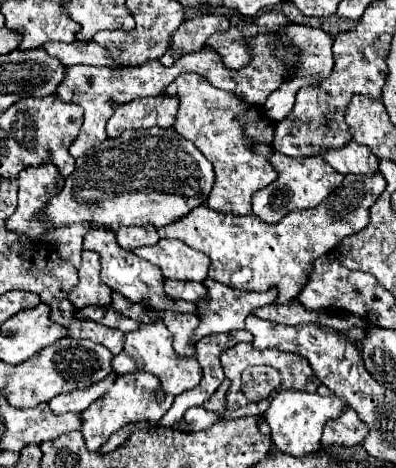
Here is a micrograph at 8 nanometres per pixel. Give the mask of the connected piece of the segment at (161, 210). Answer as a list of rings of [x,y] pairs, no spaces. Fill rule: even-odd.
[[[173,128],[125,130],[121,136],[107,138],[77,158],[73,174],[41,212],[41,220],[51,222],[55,228],[75,222],[97,222],[113,228],[119,224],[153,224],[161,228],[203,206],[213,182],[211,162]]]

